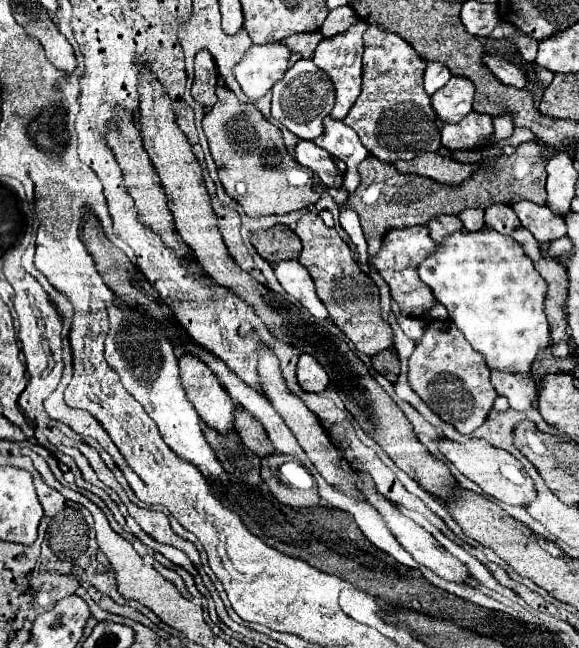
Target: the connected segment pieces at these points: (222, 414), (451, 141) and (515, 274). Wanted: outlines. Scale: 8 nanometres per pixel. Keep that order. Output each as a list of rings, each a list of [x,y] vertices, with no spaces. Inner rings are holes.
[[[183,355],[179,359],[179,367],[185,395],[197,409],[199,417],[219,433],[233,429],[235,403],[227,391],[223,391],[211,369],[193,355]]]
[[[471,111],[455,125],[443,125],[441,143],[449,151],[473,151],[493,137],[493,117]]]
[[[481,229],[475,233],[459,231],[449,235],[433,255],[429,255],[419,265],[419,277],[427,283],[439,303],[449,311],[449,319],[465,335],[475,351],[485,357],[485,363],[491,371],[507,371],[529,375],[531,365],[537,359],[537,353],[547,347],[549,321],[545,315],[545,289],[547,283],[533,269],[533,261],[523,253],[523,247],[507,235],[501,235],[493,229]]]

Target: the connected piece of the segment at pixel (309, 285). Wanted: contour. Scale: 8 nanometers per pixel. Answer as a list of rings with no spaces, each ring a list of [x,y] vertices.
[[[279,261],[273,265],[275,275],[281,283],[281,287],[295,297],[313,317],[325,321],[329,319],[325,305],[319,301],[315,287],[313,287],[313,279],[309,277],[307,269],[299,263],[299,261]]]

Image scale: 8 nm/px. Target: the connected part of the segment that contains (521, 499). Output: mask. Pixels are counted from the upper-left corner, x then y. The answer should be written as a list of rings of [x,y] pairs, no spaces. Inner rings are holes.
[[[449,439],[439,441],[439,451],[461,471],[461,473],[471,473],[471,479],[479,487],[487,487],[491,497],[499,497],[499,501],[507,505],[517,505],[517,507],[527,507],[531,501],[535,501],[535,485],[533,479],[527,475],[523,463],[515,459],[511,453],[497,449],[489,445],[487,441],[469,441],[469,443],[457,443]]]

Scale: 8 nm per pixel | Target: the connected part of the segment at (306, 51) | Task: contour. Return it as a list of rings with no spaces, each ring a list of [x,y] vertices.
[[[299,33],[299,35],[291,35],[287,39],[283,39],[283,43],[293,51],[299,53],[303,59],[313,59],[313,51],[319,45],[319,41],[323,39],[323,35],[317,33]]]

